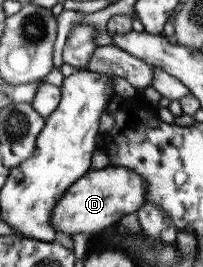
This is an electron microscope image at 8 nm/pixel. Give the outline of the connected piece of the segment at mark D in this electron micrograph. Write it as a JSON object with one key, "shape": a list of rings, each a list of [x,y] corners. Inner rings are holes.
{"shape":[[[127,168],[89,169],[64,189],[52,207],[49,223],[55,232],[70,236],[80,232],[93,236],[106,226],[117,223],[122,215],[134,213],[145,202],[145,192],[142,179]]]}

